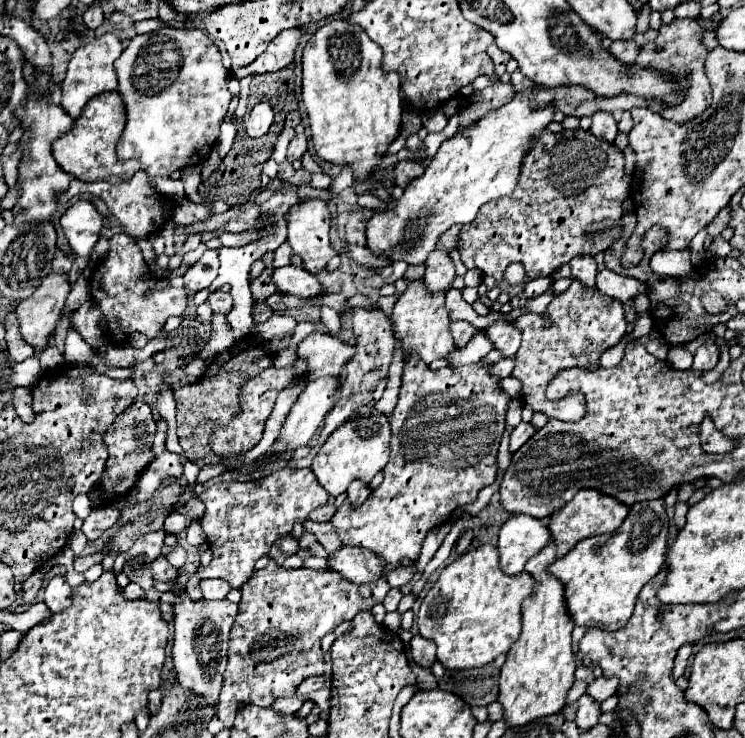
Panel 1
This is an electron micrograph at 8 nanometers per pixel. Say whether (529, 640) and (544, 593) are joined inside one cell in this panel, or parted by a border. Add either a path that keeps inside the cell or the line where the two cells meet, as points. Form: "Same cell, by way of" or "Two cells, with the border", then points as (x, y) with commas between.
Same cell, by way of (534, 617)

